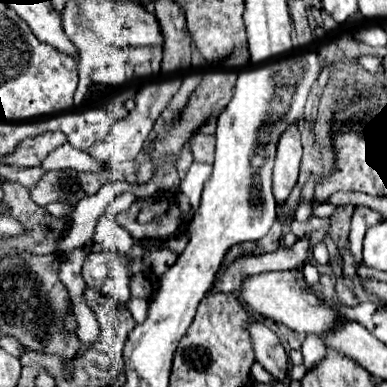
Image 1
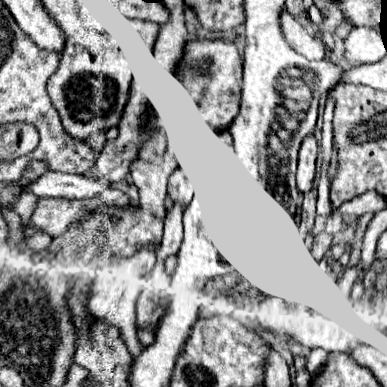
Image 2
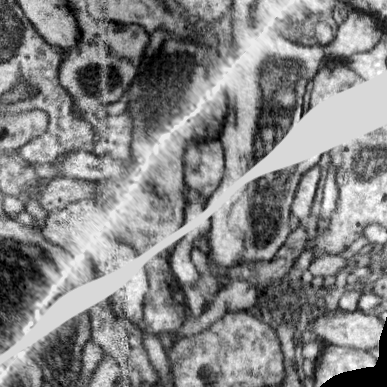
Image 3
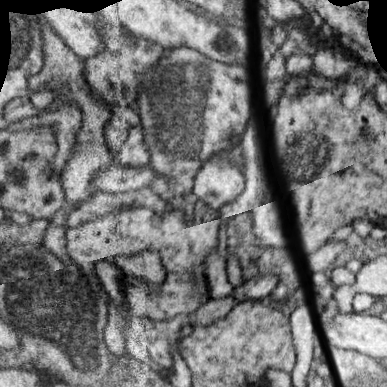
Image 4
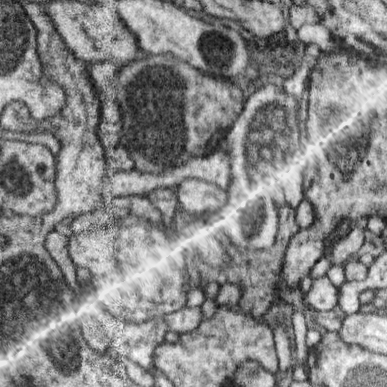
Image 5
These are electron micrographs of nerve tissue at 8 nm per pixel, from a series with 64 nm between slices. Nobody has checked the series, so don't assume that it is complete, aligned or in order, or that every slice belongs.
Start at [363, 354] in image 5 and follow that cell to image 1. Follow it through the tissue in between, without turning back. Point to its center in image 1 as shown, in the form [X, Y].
[332, 385]

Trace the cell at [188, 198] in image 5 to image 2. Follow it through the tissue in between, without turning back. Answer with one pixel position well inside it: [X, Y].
[182, 186]

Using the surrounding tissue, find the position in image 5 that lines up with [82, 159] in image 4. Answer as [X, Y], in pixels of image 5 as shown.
[76, 162]

